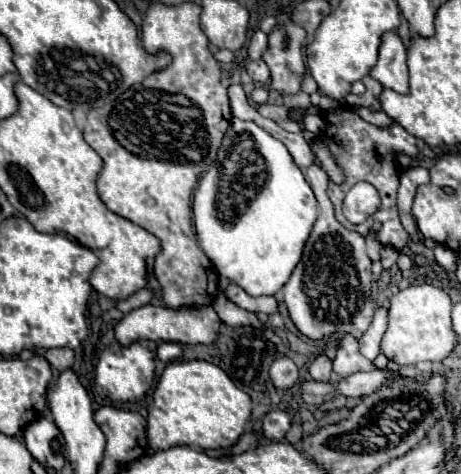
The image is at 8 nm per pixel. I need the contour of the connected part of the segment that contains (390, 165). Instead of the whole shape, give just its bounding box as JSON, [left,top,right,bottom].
[321,107,425,249]

